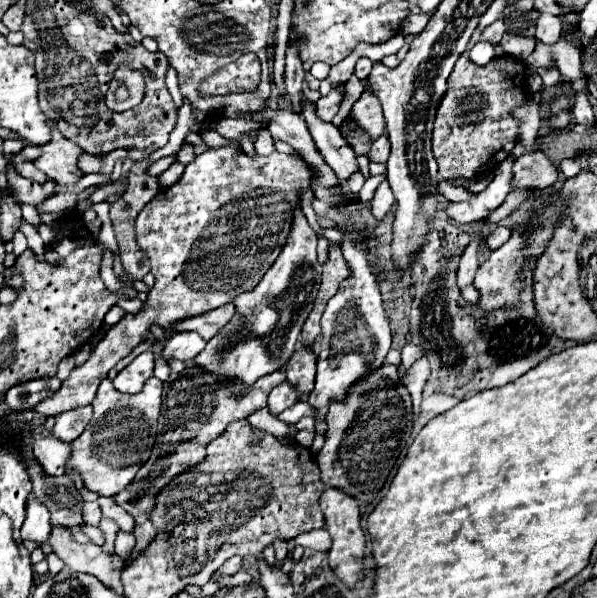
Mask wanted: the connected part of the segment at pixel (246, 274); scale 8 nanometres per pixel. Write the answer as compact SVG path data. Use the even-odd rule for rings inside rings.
M224 146L210 148L208 152L196 156L196 160L186 166L182 178L174 186L160 190L136 218L138 246L148 254L152 262L152 274L156 276L156 284L150 288L148 300L144 302L142 310L134 316L126 314L116 326L112 326L112 330L108 330L106 336L96 344L90 358L82 366L76 366L62 382L60 390L44 398L36 406L36 412L44 416L56 416L78 406L88 406L94 400L102 378L106 378L106 374L124 356L128 356L140 342L144 342L144 336L150 334L152 322L158 322L164 328L166 336L172 336L170 326L178 320L210 312L232 302L240 292L254 288L262 280L264 272L274 264L284 246L284 240L290 234L294 208L296 202L300 202L298 192L310 186L312 170L298 154L290 156L272 152L270 156L256 154L254 158L250 158L244 152L238 152L236 146Z

